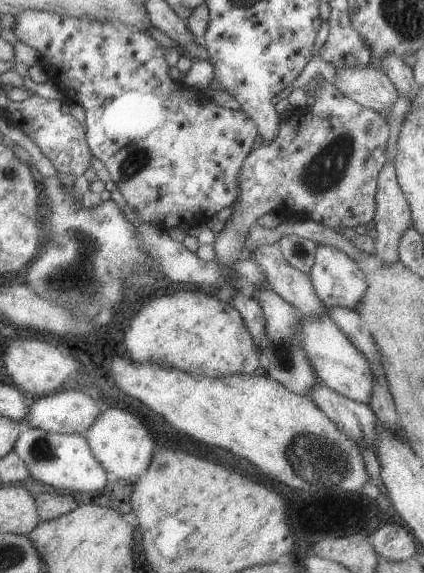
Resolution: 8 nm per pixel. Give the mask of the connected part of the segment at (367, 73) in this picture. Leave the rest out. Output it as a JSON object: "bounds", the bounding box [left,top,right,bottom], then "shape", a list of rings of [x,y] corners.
{"bounds":[333,63,399,113],"shape":[[[371,63],[367,67],[335,69],[333,85],[341,91],[341,95],[377,113],[387,113],[399,97],[399,91],[389,77],[383,71],[371,67]]]}

